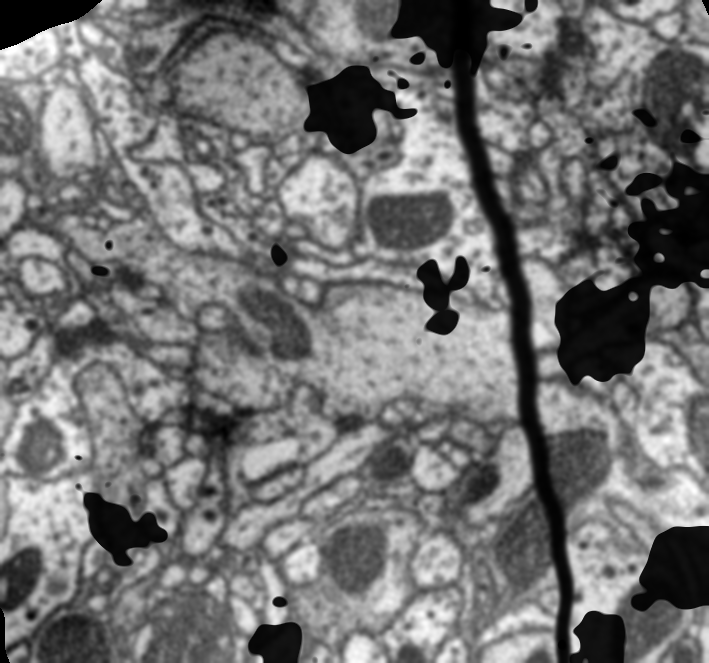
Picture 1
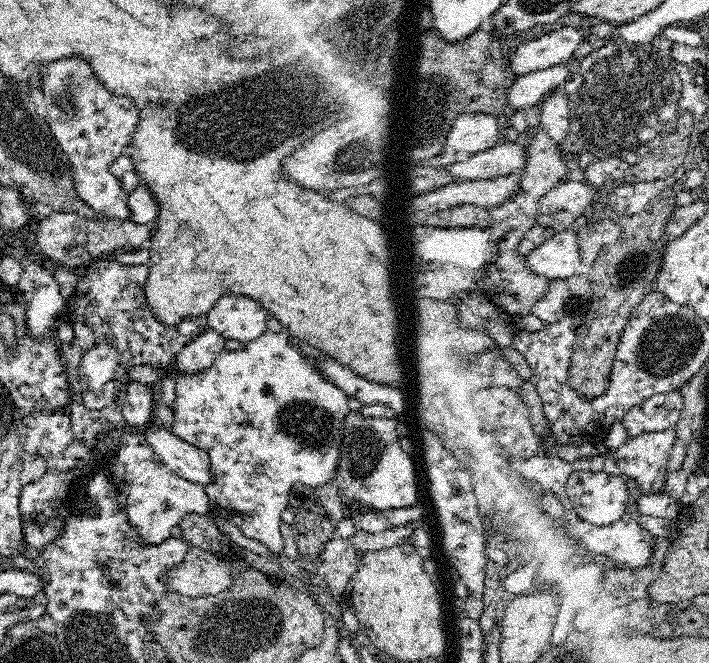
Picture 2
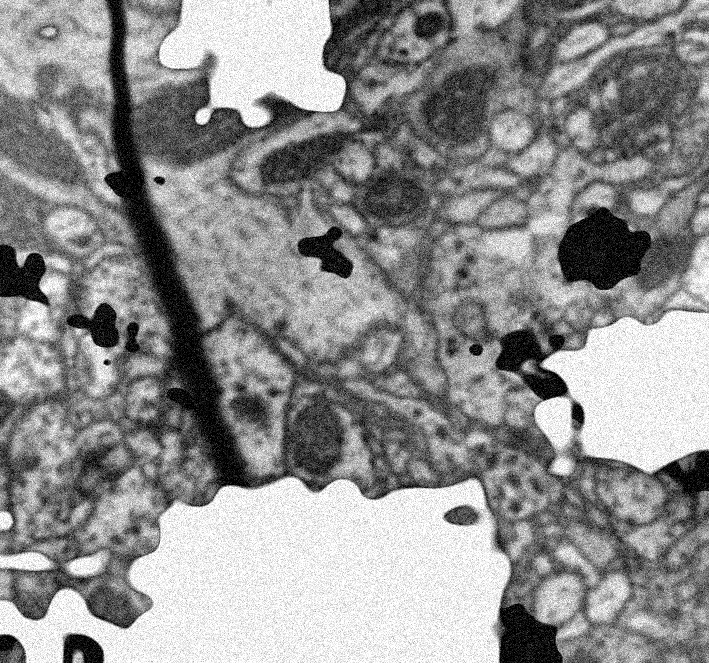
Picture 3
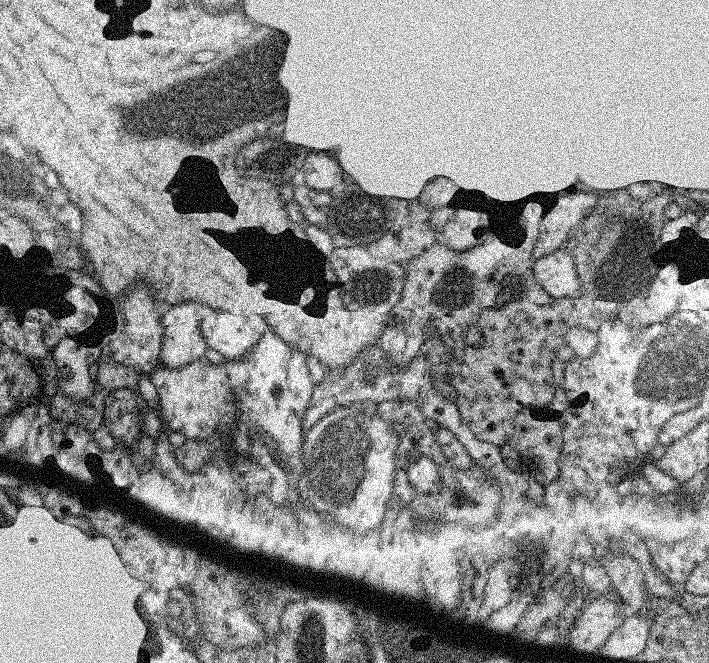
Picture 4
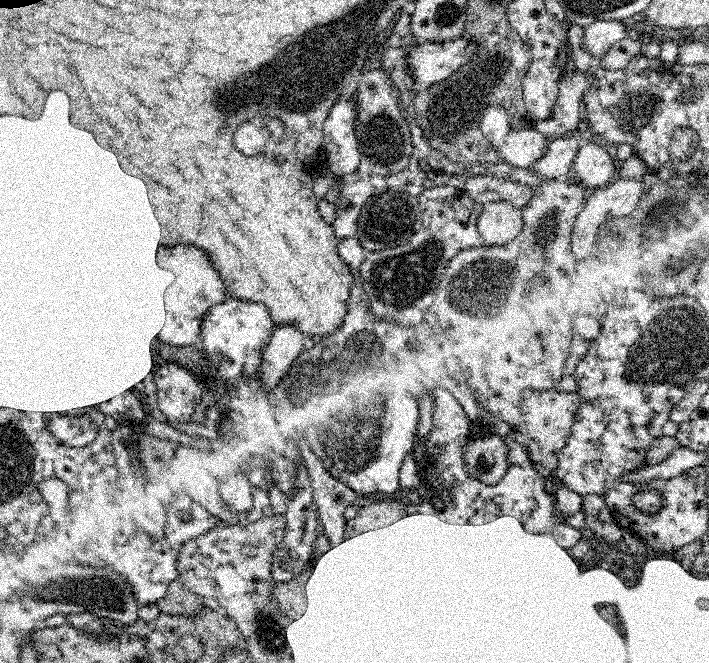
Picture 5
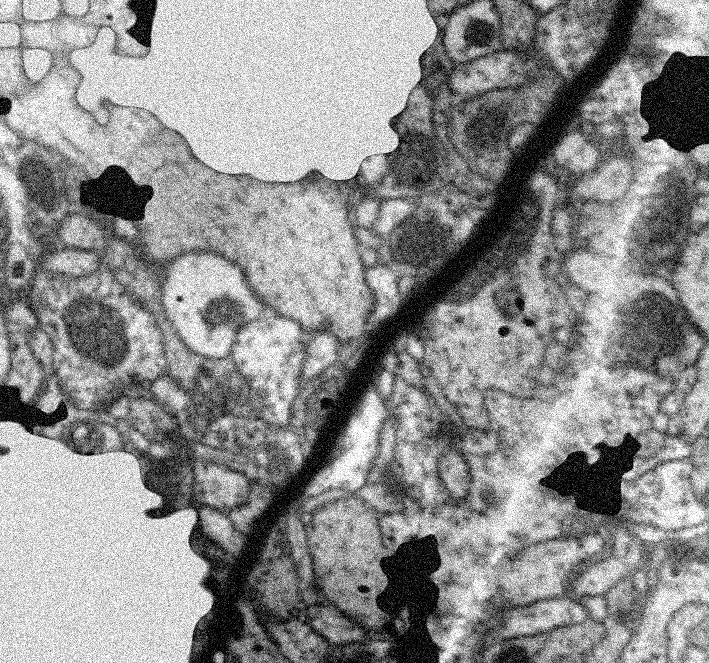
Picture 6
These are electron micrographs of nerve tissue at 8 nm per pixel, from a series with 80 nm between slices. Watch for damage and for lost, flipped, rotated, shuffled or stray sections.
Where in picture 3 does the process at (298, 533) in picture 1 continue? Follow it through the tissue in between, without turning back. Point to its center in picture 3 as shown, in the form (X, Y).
(535, 162)

